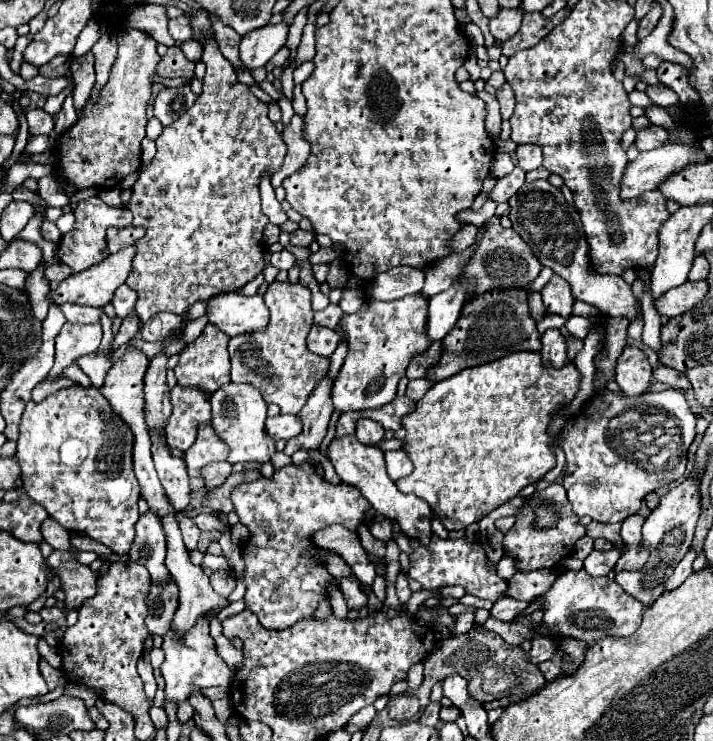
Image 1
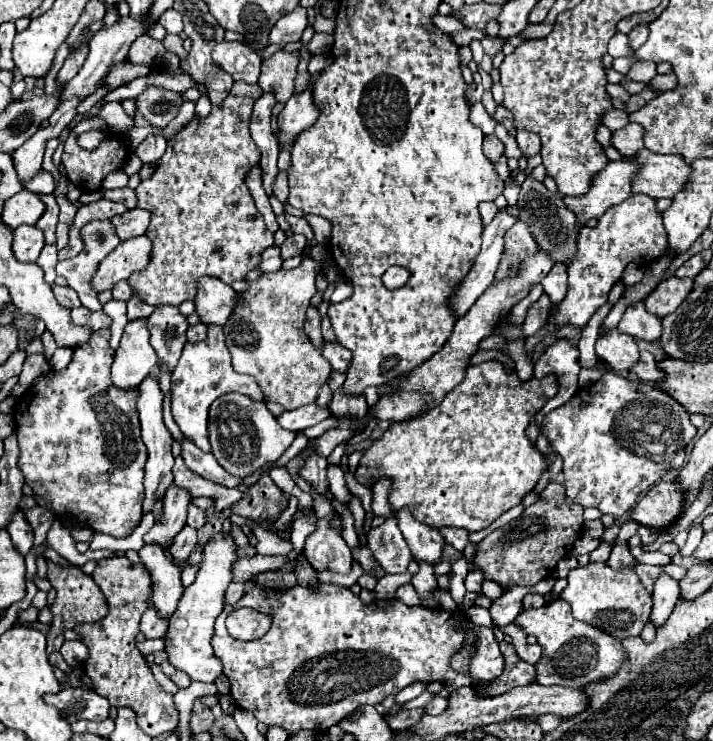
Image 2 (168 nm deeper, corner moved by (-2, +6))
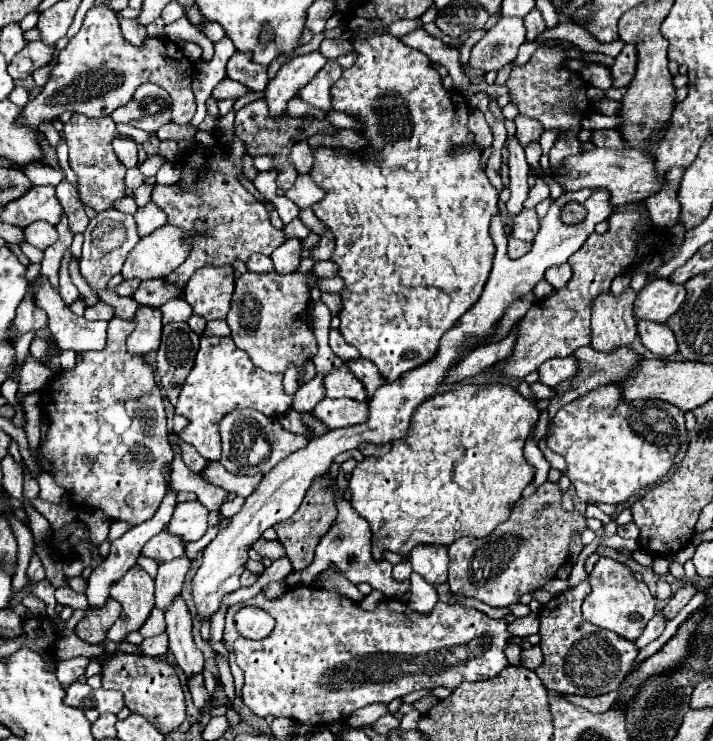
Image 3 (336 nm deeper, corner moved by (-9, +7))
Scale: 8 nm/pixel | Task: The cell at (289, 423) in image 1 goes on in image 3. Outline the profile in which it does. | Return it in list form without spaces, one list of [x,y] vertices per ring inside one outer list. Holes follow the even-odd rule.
[[[323,398],[309,414],[327,428],[343,428],[365,420],[365,404],[349,398]]]

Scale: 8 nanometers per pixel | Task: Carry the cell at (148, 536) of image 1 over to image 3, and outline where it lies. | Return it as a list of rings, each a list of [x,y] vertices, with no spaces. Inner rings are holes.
[[[175,596],[175,600],[165,610],[165,622],[167,622],[167,634],[169,634],[169,650],[173,652],[179,668],[193,676],[203,670],[203,654],[193,642],[191,634],[191,614],[187,610],[187,604],[183,596]]]

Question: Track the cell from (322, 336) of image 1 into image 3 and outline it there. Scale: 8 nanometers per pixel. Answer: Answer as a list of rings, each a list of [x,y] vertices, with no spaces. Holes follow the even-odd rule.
[[[355,358],[355,360],[349,360],[345,362],[347,368],[365,384],[369,396],[373,396],[377,384],[385,384],[385,380],[381,380],[381,374],[377,372],[377,368],[369,362],[369,360],[363,360],[363,358]]]

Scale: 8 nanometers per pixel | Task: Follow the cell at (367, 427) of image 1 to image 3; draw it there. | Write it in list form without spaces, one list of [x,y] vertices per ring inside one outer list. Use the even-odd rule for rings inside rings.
[[[345,366],[333,370],[323,378],[329,398],[351,398],[357,402],[367,402],[367,390],[361,380],[357,380]]]

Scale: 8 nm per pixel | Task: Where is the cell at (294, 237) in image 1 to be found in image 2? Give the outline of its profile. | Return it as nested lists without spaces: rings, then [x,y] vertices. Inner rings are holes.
[[[288,235],[288,239],[280,245],[280,257],[290,259],[296,255],[302,255],[306,247],[306,237],[304,235]]]

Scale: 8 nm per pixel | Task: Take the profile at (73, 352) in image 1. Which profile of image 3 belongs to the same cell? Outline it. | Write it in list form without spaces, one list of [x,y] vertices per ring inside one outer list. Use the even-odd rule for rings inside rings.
[[[97,302],[95,306],[89,306],[85,308],[85,314],[83,314],[87,320],[111,320],[115,316],[113,308],[107,306],[105,302]]]

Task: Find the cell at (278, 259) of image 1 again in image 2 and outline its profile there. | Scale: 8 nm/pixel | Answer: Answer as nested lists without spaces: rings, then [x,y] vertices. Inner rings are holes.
[[[272,245],[270,249],[266,249],[266,251],[262,253],[262,263],[258,265],[258,269],[260,269],[262,273],[266,273],[266,271],[276,271],[278,267],[282,267],[282,259],[280,259],[280,255],[278,255],[278,247]]]

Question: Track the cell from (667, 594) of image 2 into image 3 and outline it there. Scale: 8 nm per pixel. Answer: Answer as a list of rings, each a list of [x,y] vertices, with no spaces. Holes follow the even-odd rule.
[[[657,610],[655,618],[649,620],[649,624],[647,624],[645,630],[643,630],[643,636],[637,638],[635,644],[637,644],[639,648],[643,648],[643,646],[647,646],[651,640],[659,638],[659,636],[663,634],[663,630],[665,630],[665,624],[667,624],[667,618],[663,616],[663,610]]]

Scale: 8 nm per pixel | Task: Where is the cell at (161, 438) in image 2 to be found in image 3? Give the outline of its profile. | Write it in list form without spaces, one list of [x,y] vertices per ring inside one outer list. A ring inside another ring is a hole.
[[[165,464],[165,466],[163,466],[163,476],[165,476],[165,480],[167,480],[167,492],[165,492],[165,496],[163,496],[163,500],[161,500],[161,504],[159,504],[155,516],[149,518],[149,520],[145,520],[145,522],[141,522],[141,524],[137,524],[135,528],[129,528],[119,540],[111,542],[109,554],[107,554],[107,556],[103,558],[103,562],[91,572],[91,576],[89,576],[89,586],[87,586],[87,592],[85,592],[85,594],[87,594],[87,600],[89,600],[89,606],[101,606],[101,602],[105,602],[105,600],[109,598],[109,584],[113,584],[113,580],[119,580],[119,578],[135,564],[135,558],[139,556],[143,544],[145,544],[149,538],[153,538],[155,534],[159,534],[159,532],[165,528],[165,524],[169,524],[171,514],[173,514],[173,508],[175,508],[175,504],[177,504],[177,492],[169,488],[169,484],[171,484],[171,464]]]

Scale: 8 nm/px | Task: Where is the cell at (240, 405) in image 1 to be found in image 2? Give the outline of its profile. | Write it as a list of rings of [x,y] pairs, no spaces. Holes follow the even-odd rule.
[[[226,393],[212,403],[208,433],[214,457],[228,473],[236,477],[248,477],[260,471],[264,465],[280,459],[296,437],[296,433],[290,433],[278,425],[276,417],[264,403],[254,403],[240,393]]]

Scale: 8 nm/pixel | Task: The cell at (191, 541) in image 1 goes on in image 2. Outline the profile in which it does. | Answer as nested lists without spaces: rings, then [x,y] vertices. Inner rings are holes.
[[[188,525],[182,529],[182,533],[178,533],[178,537],[174,537],[174,543],[170,547],[170,555],[172,555],[172,561],[176,565],[180,565],[182,561],[188,559],[188,555],[194,551],[196,547],[196,531],[190,529]]]

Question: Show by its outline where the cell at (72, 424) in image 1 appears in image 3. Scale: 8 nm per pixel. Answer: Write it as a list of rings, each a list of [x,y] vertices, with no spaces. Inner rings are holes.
[[[113,318],[107,328],[107,346],[101,352],[79,352],[73,370],[59,370],[45,386],[43,410],[49,420],[47,434],[39,446],[43,460],[49,462],[49,474],[67,492],[67,500],[79,508],[101,510],[113,522],[137,526],[149,520],[165,494],[161,464],[173,460],[167,440],[167,422],[161,392],[153,380],[153,368],[137,356],[129,356],[125,338],[133,332],[133,320]]]

